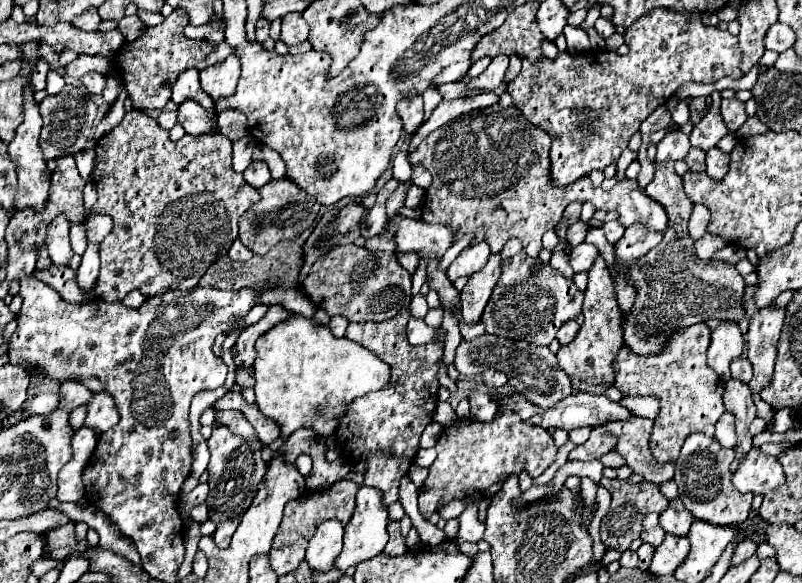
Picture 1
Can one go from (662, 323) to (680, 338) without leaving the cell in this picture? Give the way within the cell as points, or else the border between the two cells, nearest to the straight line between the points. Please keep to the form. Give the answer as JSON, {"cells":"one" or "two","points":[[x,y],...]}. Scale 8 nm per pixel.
{"cells":"two","points":[[656,354],[661,352],[662,346],[664,346],[664,342],[670,335],[670,332],[703,322]]}

